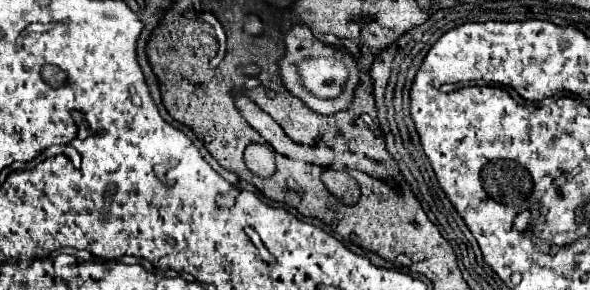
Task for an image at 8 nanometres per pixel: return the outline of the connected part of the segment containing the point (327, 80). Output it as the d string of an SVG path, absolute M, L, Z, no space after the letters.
M314 58L298 66L302 84L316 96L328 100L342 92L346 82L346 66L334 58Z

